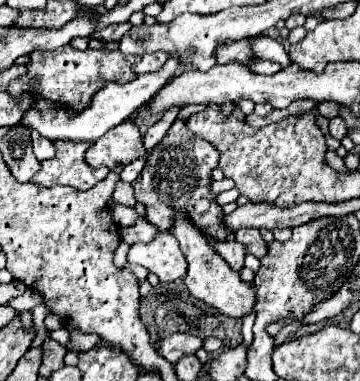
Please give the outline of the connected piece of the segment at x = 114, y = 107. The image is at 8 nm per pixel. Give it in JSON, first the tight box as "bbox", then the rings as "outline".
{"bbox":[24,54,180,142],"outline":[[[168,54],[168,62],[156,70],[156,72],[150,72],[150,74],[144,74],[136,80],[132,80],[130,84],[108,84],[106,88],[98,90],[94,96],[92,96],[92,104],[90,108],[86,108],[86,112],[80,112],[80,114],[74,114],[74,116],[68,116],[64,108],[50,108],[50,104],[46,104],[46,100],[42,100],[42,104],[32,104],[28,108],[28,112],[24,114],[26,118],[26,124],[28,128],[32,130],[38,130],[42,136],[46,136],[48,140],[74,140],[74,142],[80,142],[80,140],[88,140],[88,142],[96,142],[102,134],[106,134],[110,128],[118,126],[122,120],[130,118],[136,110],[140,110],[144,104],[148,104],[152,100],[152,96],[166,86],[166,82],[170,82],[176,74],[180,66],[180,58],[174,56],[174,54]]]}

